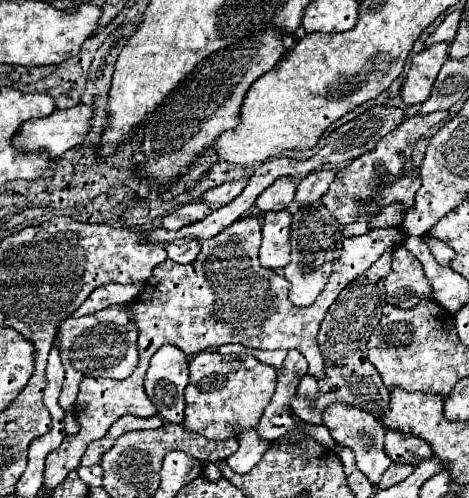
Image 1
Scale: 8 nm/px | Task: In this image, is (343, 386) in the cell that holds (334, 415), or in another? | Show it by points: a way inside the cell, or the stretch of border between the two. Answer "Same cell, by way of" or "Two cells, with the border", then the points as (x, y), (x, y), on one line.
Two cells, with the border (322, 425), (323, 413), (326, 407), (329, 407), (330, 403), (335, 403), (339, 400), (365, 411)

